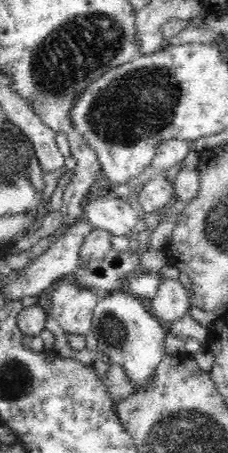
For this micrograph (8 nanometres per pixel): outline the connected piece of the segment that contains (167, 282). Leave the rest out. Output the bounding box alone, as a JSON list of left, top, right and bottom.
[151,279,190,324]

